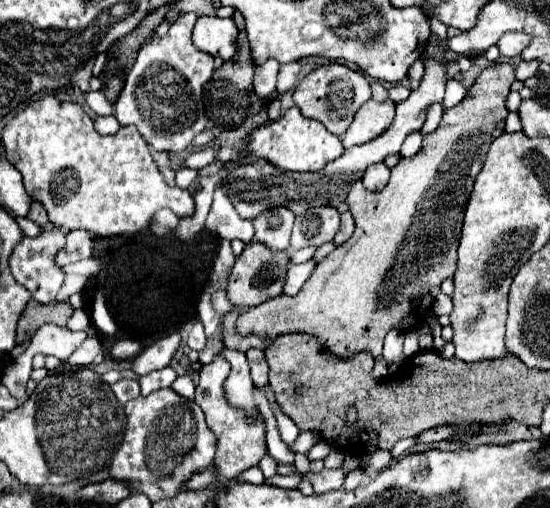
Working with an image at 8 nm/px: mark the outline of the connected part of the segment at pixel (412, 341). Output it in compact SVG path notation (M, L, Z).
M409 332L405 334L403 350L407 357L412 357L413 355L416 355L420 351L418 337L416 334L412 334Z

